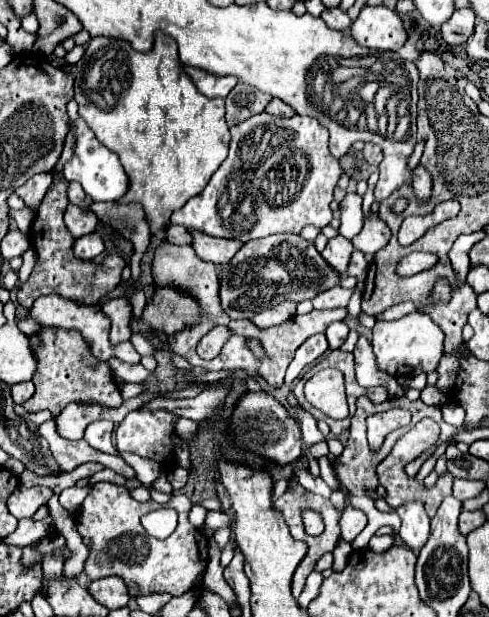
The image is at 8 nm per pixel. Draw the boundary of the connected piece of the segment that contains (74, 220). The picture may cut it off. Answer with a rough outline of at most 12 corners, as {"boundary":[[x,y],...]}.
{"boundary":[[69,205],[65,225],[77,239],[97,229],[97,215]]}

